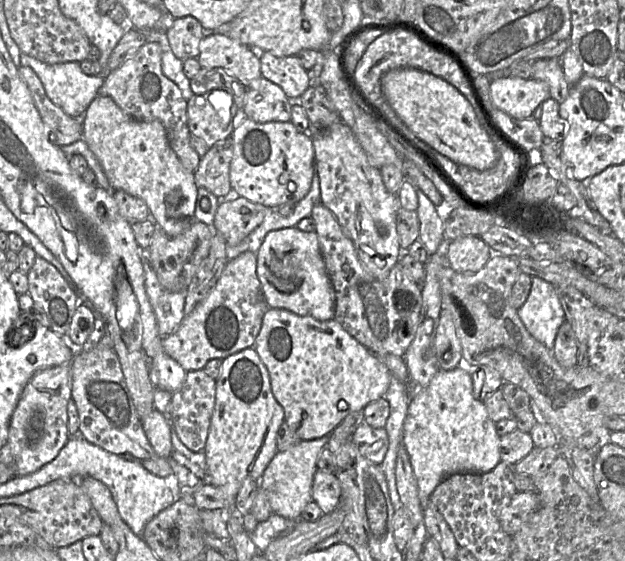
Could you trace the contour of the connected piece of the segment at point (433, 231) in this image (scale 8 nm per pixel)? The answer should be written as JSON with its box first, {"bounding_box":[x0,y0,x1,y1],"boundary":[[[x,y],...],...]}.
{"bounding_box":[415,187,444,258],"boundary":[[[415,187],[415,191],[418,197],[419,239],[425,245],[429,258],[444,240],[444,204],[442,201],[435,206],[419,188]]]}

